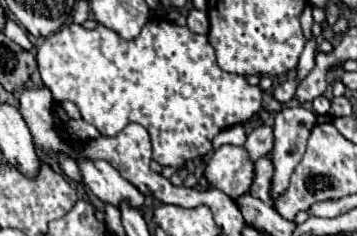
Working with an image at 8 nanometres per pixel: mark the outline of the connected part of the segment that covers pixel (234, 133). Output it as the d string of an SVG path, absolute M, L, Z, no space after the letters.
M235 125L235 127L229 127L225 131L221 131L215 139L213 139L213 147L219 149L223 143L229 143L229 145L243 145L245 143L245 129L243 125Z

